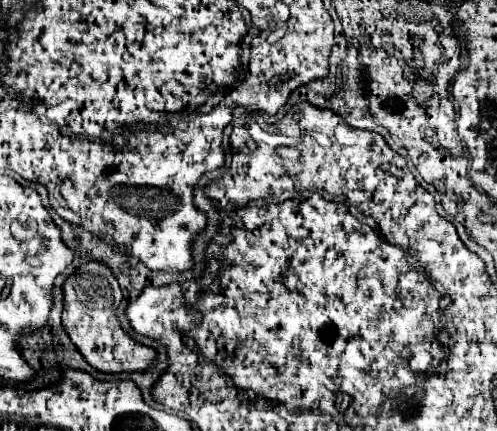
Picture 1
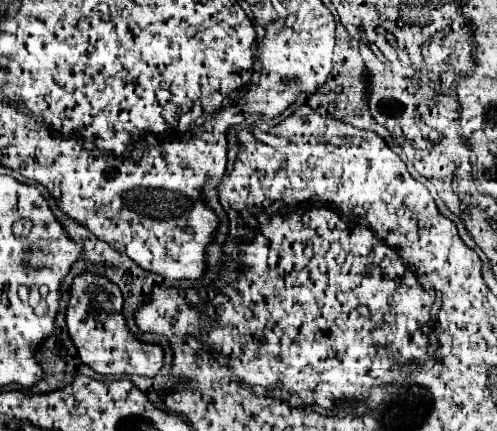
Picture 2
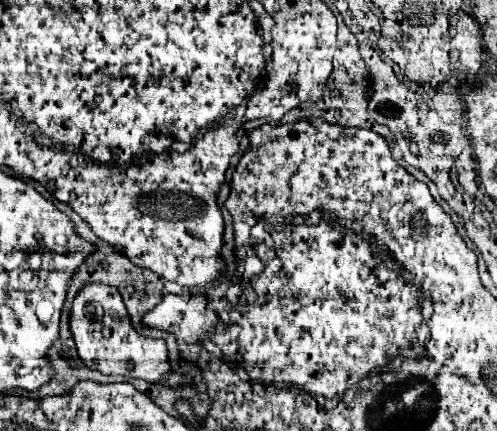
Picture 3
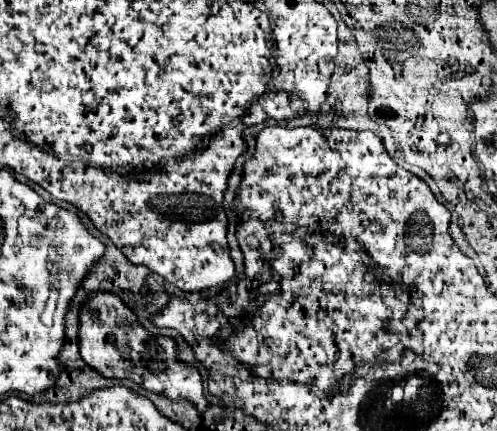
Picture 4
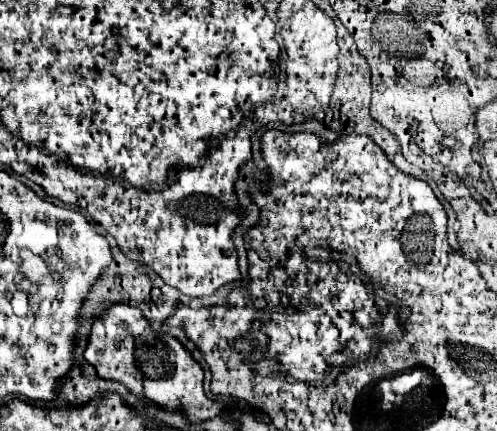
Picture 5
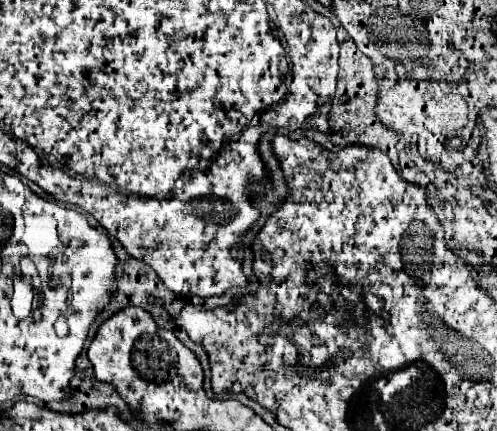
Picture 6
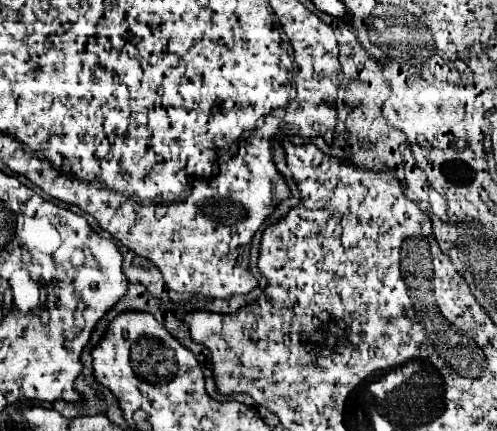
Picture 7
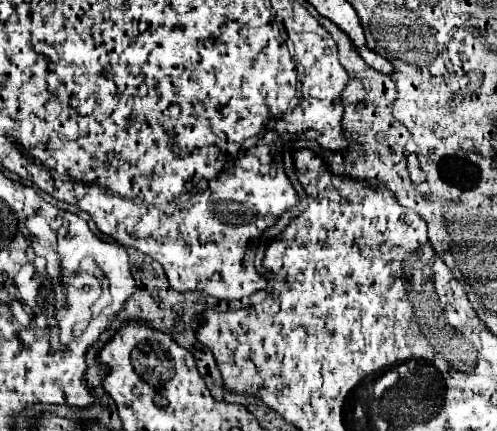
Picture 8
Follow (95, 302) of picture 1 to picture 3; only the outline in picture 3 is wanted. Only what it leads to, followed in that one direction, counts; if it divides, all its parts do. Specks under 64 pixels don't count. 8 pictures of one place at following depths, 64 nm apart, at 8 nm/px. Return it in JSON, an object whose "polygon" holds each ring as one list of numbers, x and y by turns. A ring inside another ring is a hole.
{"polygon":[[86,284,74,300,70,314,70,330,78,348,78,356,90,370,98,370,106,376,120,378,144,378,152,384,162,384,166,388,192,386,194,378,174,372,168,360,166,340,148,338,134,330,130,314,116,288,104,284]]}

